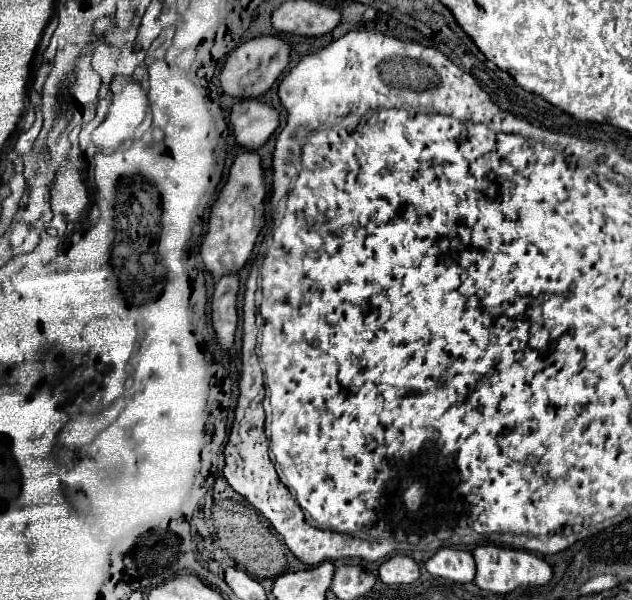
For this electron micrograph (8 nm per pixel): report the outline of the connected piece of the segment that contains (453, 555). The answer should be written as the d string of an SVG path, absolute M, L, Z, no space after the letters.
M439 549L427 559L425 569L433 577L449 579L455 583L471 583L475 577L475 561L469 551L461 549Z

